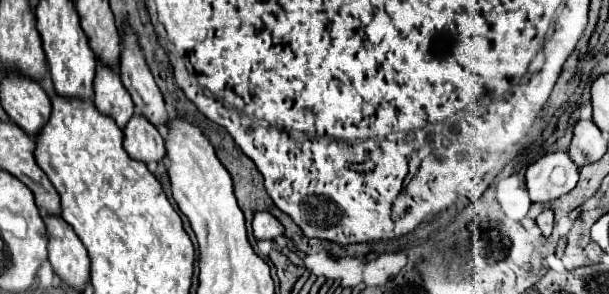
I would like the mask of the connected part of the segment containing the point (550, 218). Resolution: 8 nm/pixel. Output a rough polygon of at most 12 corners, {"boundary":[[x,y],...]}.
{"boundary":[[543,211],[537,225],[549,237],[554,227],[554,212]]}

